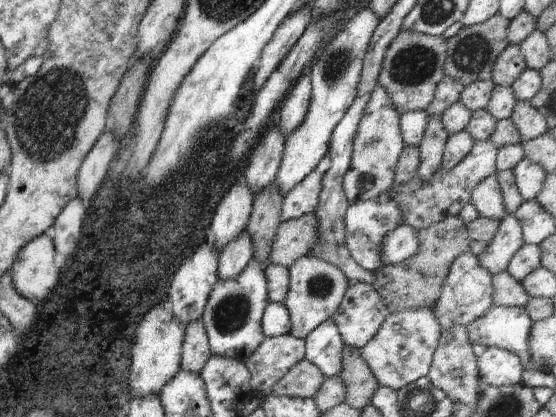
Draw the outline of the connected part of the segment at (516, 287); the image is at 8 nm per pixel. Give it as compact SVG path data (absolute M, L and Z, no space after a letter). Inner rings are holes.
M508 271L498 272L493 276L493 304L502 307L524 307L531 296L528 296L521 282L514 280Z

